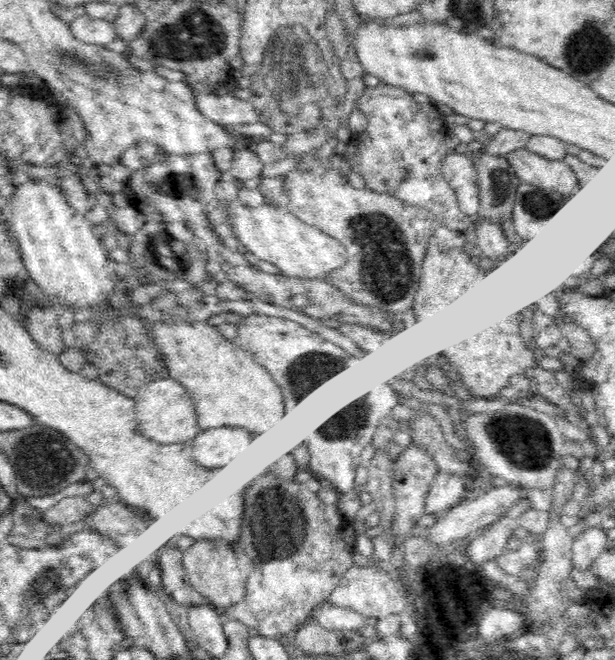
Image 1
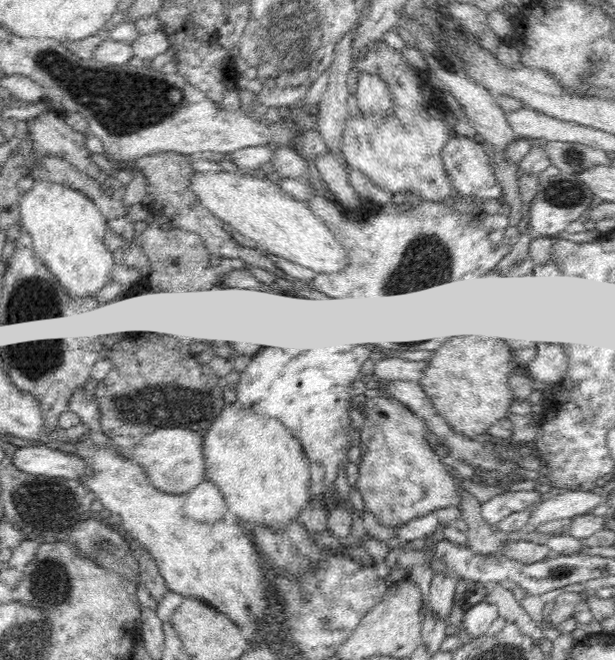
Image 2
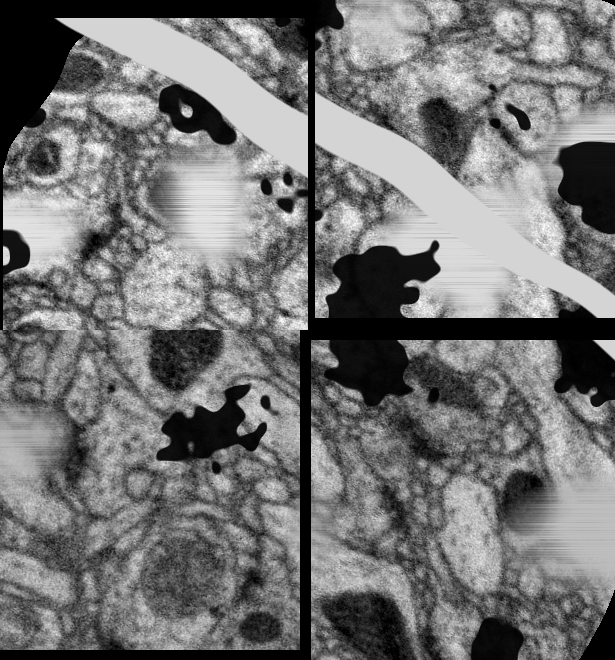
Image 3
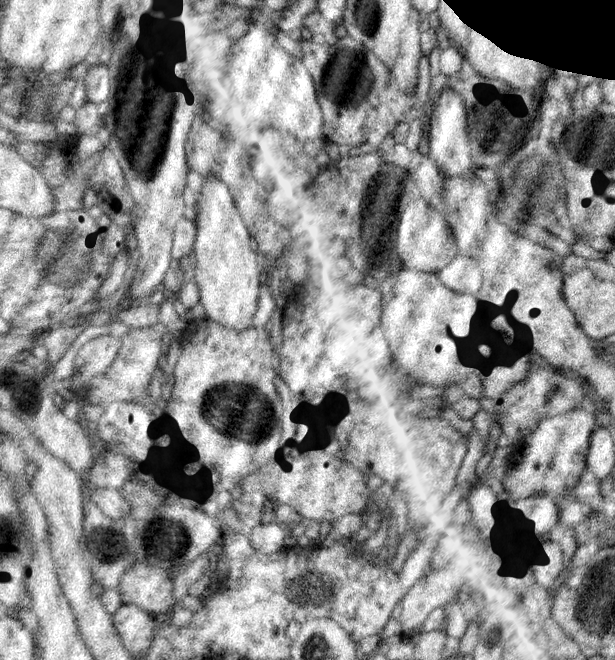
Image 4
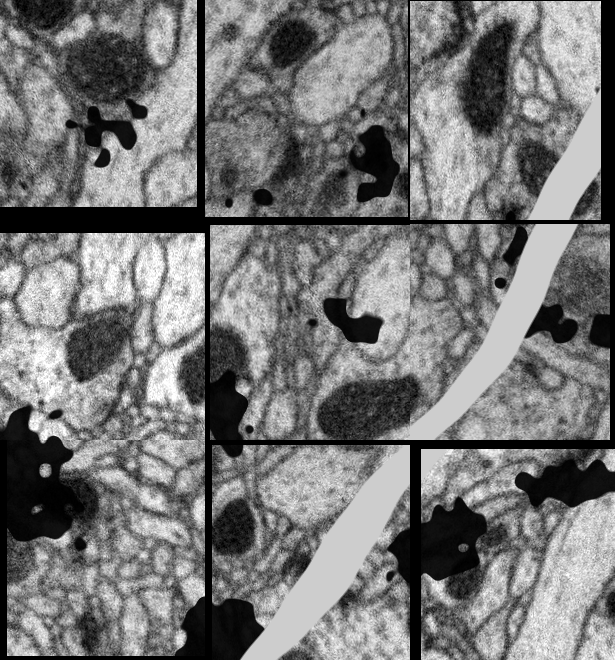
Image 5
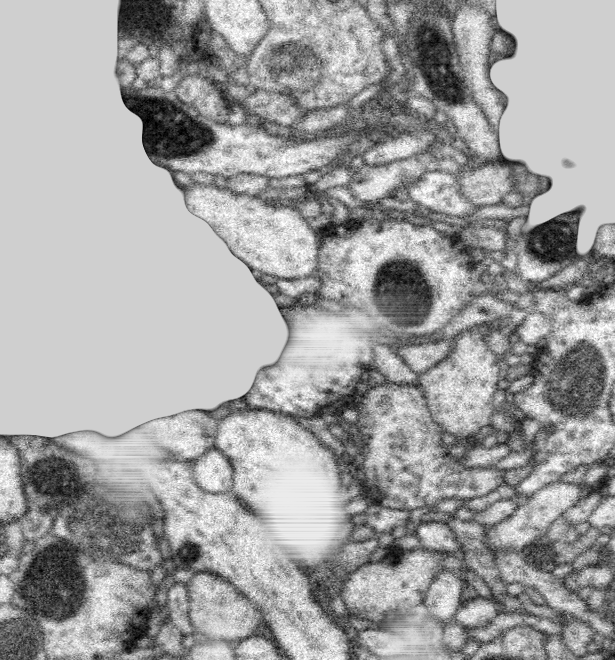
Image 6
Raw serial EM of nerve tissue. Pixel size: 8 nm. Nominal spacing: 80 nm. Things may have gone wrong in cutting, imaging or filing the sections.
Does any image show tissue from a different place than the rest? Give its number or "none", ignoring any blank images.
none

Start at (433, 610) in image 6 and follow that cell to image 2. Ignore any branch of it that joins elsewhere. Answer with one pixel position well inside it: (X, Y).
(441, 594)

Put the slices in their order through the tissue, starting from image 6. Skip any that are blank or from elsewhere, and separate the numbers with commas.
6, 4, 2, 3, 5, 1

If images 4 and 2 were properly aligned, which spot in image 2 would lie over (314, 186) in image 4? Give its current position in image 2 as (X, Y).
(145, 285)

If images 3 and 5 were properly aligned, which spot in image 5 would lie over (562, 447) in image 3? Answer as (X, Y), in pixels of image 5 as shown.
(219, 53)

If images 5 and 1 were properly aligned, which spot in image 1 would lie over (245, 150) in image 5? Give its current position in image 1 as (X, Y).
(131, 345)

